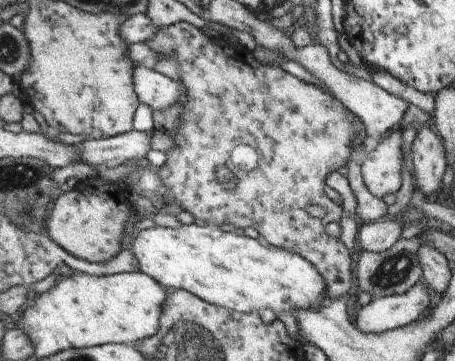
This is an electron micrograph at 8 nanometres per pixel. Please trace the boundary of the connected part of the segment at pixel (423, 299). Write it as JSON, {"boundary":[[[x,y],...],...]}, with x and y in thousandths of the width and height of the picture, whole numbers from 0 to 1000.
{"boundary":[[[925,776],[886,814],[862,814],[815,834],[785,856],[778,900],[798,920],[864,914],[932,873],[947,839],[943,795]]]}

